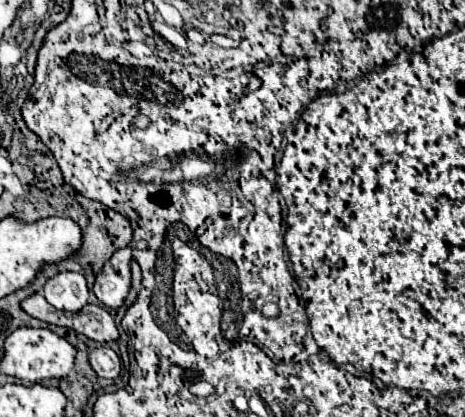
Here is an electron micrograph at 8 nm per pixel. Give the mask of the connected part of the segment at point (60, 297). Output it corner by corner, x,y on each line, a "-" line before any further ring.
58,272
44,284
44,298
54,308
82,308
88,292
86,278
78,272

